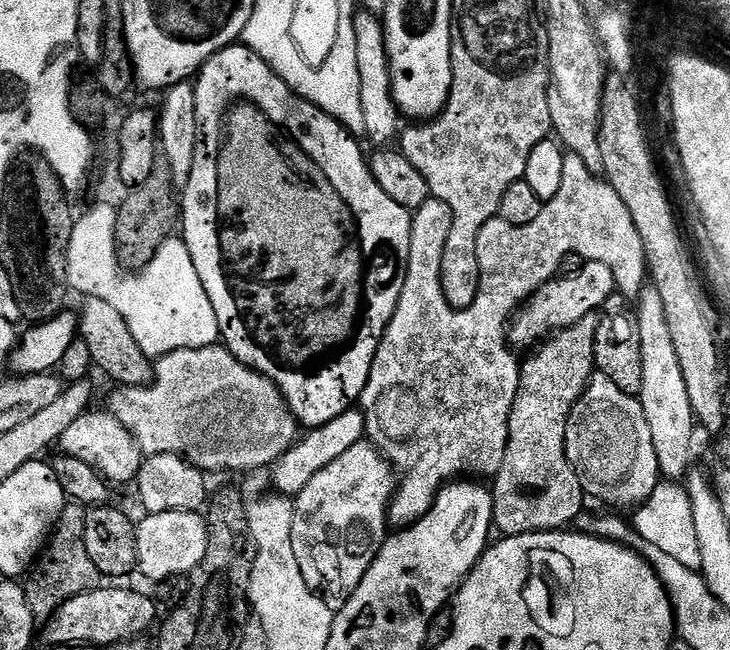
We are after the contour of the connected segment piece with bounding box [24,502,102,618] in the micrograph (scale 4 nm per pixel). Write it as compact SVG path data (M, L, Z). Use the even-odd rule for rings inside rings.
M65 503L56 531L52 533L45 549L26 576L24 593L30 610L37 617L47 618L58 611L70 598L83 592L91 592L101 583L98 566L94 566L86 550L86 514L88 509L82 504Z

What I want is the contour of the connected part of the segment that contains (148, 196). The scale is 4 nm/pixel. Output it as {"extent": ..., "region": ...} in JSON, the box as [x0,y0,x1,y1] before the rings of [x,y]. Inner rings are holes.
{"extent":[116,159,182,270],"region":[[[157,159],[154,170],[150,170],[150,178],[146,178],[146,182],[142,182],[138,187],[131,189],[127,193],[121,204],[118,204],[116,213],[116,253],[120,256],[121,265],[128,270],[139,270],[145,268],[152,259],[158,254],[158,250],[173,235],[172,232],[177,231],[178,221],[182,216],[182,204],[178,199],[178,185],[172,179],[172,171],[167,160]]]}

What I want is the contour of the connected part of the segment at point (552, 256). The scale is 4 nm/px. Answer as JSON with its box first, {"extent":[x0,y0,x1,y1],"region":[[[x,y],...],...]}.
{"extent":[358,154,649,530],"region":[[[568,154],[565,155],[564,160],[565,172],[562,174],[561,189],[558,190],[558,194],[555,194],[552,200],[545,203],[542,214],[538,214],[538,218],[534,218],[534,222],[530,222],[530,226],[509,228],[499,218],[486,222],[486,226],[482,226],[482,234],[480,235],[480,289],[469,308],[452,308],[442,298],[412,300],[412,288],[406,286],[402,290],[402,298],[394,310],[394,318],[390,322],[390,326],[386,326],[384,337],[378,346],[378,354],[374,358],[374,366],[370,370],[370,378],[366,382],[364,393],[361,394],[358,401],[359,407],[364,413],[364,431],[367,439],[386,457],[389,464],[400,475],[396,494],[388,506],[388,522],[393,529],[403,530],[410,527],[411,524],[417,524],[432,509],[433,504],[436,503],[436,495],[440,493],[445,484],[455,481],[457,478],[484,478],[480,476],[492,478],[502,466],[502,458],[506,454],[508,435],[510,434],[510,414],[514,406],[514,398],[518,394],[522,367],[521,361],[519,359],[516,361],[515,354],[517,355],[517,353],[506,343],[506,337],[510,332],[509,324],[514,313],[523,305],[524,301],[529,300],[541,286],[557,275],[559,263],[562,262],[562,258],[566,257],[566,254],[573,252],[580,254],[587,261],[593,260],[610,266],[621,296],[639,297],[649,283],[648,259],[644,253],[642,238],[638,234],[638,226],[634,226],[634,218],[630,218],[630,210],[626,210],[626,202],[622,202],[622,198],[618,198],[618,194],[608,185],[607,179],[603,175],[589,170],[586,162],[582,162],[582,158]]]}

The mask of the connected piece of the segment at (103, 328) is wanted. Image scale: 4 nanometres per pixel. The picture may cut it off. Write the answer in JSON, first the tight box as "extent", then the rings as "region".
{"extent":[78,297,154,388],"region":[[[87,297],[83,301],[84,309],[78,312],[79,339],[90,346],[90,358],[97,369],[101,368],[117,385],[125,388],[137,388],[143,384],[151,384],[154,379],[154,364],[149,356],[134,342],[134,334],[126,326],[126,318],[110,306],[110,302],[102,302],[102,298]]]}

